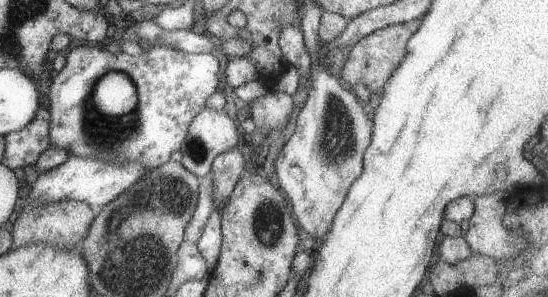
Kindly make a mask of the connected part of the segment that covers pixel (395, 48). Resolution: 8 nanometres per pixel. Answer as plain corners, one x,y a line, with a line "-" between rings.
418,17
404,23
392,24
361,38
353,45
339,80
351,90
361,84
369,88
372,94
382,96
385,83
406,55
407,41
416,30
419,30
423,19

